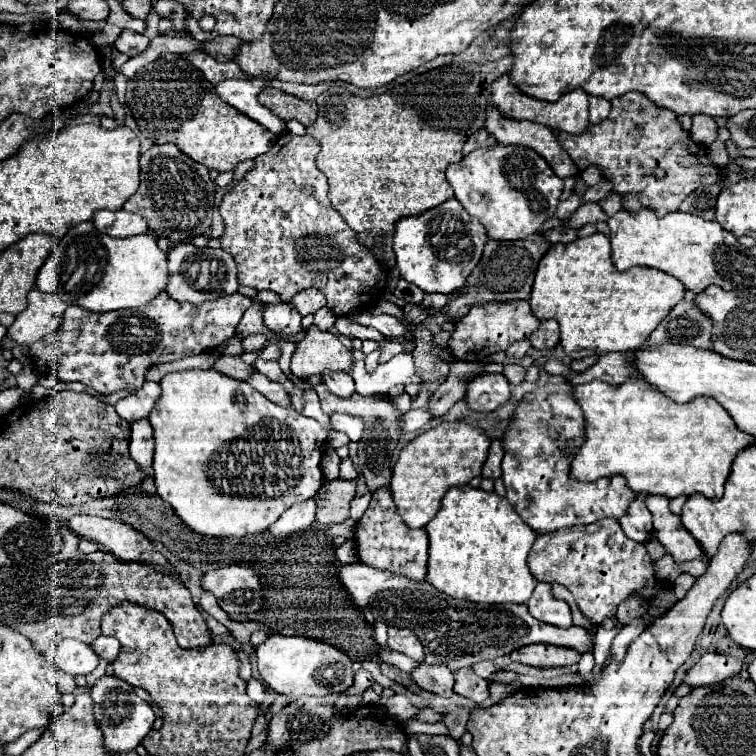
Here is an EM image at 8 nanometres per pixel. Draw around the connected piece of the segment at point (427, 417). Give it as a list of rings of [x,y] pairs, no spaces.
[[[425,406],[425,408],[419,408],[419,410],[409,410],[409,412],[401,418],[399,430],[403,430],[403,434],[415,432],[415,430],[425,428],[431,420],[433,420],[433,416],[431,416],[431,412],[429,412],[427,406]]]

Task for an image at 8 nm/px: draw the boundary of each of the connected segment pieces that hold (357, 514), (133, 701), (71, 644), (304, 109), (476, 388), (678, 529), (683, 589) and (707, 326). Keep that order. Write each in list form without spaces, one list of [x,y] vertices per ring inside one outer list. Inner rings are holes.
[[[365,494],[365,496],[357,496],[351,502],[351,518],[353,520],[361,520],[361,516],[365,514],[365,510],[369,506],[369,500],[371,500],[371,494]]]
[[[115,676],[99,678],[97,684],[91,688],[91,698],[95,700],[95,720],[105,734],[105,748],[109,748],[109,752],[113,752],[113,754],[135,750],[137,744],[153,728],[155,712],[153,712],[151,704],[145,702],[143,698],[139,698],[127,682],[115,678]]]
[[[65,638],[59,644],[59,652],[57,652],[57,664],[63,672],[71,674],[71,676],[87,676],[89,672],[93,672],[99,664],[99,656],[93,652],[93,648],[85,642],[73,640],[73,638]]]
[[[265,88],[261,94],[259,94],[259,102],[269,108],[275,116],[283,118],[285,122],[289,120],[297,120],[305,126],[313,124],[317,120],[317,102],[315,100],[301,100],[301,98],[295,98],[291,94],[285,94],[277,88]]]
[[[483,374],[467,384],[465,402],[473,412],[493,412],[509,400],[509,382],[501,374]]]
[[[647,496],[645,504],[653,516],[653,530],[655,530],[653,534],[663,544],[667,554],[671,554],[677,562],[703,558],[697,540],[683,528],[681,516],[671,512],[667,498]]]
[[[681,574],[675,582],[673,582],[673,592],[675,592],[675,596],[677,596],[677,600],[681,600],[681,598],[685,598],[685,594],[687,594],[687,590],[695,584],[695,580],[697,578],[693,578],[693,576],[689,576],[689,574]]]
[[[679,302],[675,310],[651,332],[649,344],[691,344],[711,348],[711,318],[695,302]]]

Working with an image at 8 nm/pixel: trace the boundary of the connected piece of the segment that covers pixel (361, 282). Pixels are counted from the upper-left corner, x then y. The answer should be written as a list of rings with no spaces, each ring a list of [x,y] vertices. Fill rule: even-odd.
[[[291,132],[281,134],[271,152],[255,158],[255,168],[223,196],[219,210],[225,230],[219,242],[221,248],[237,262],[237,280],[243,286],[273,290],[283,302],[289,302],[297,292],[315,286],[325,294],[327,308],[331,308],[337,316],[345,316],[355,310],[369,310],[385,294],[385,272],[377,258],[359,244],[355,232],[331,206],[327,196],[327,178],[315,166],[317,154],[319,144],[311,140],[311,136],[295,136]]]

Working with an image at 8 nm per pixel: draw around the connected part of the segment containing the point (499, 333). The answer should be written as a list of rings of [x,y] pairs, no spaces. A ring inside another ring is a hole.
[[[511,300],[511,302],[491,302],[491,304],[475,304],[463,320],[455,324],[451,340],[447,348],[451,350],[455,360],[461,362],[479,362],[485,356],[495,354],[497,350],[507,350],[515,340],[529,338],[535,328],[539,328],[539,320],[531,314],[527,300]]]

